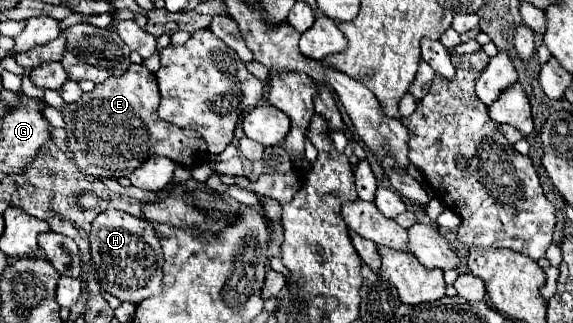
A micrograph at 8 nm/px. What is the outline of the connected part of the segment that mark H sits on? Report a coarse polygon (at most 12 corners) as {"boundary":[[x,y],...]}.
{"boundary":[[148,220],[92,222],[100,286],[140,304],[162,292],[162,246]]}

